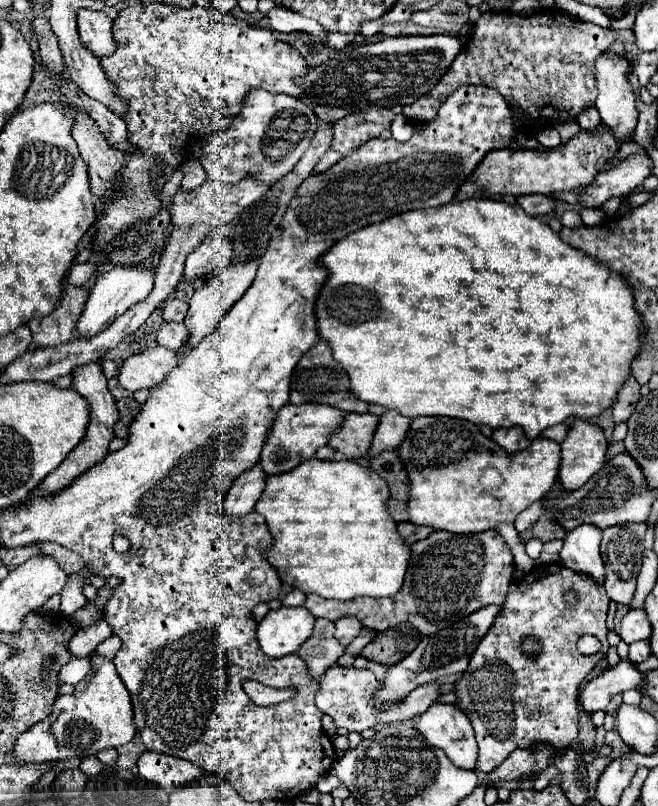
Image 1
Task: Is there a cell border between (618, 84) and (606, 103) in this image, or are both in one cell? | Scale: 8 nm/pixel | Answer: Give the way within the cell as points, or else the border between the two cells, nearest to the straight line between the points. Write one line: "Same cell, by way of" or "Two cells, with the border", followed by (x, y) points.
Same cell, by way of (614, 94)

